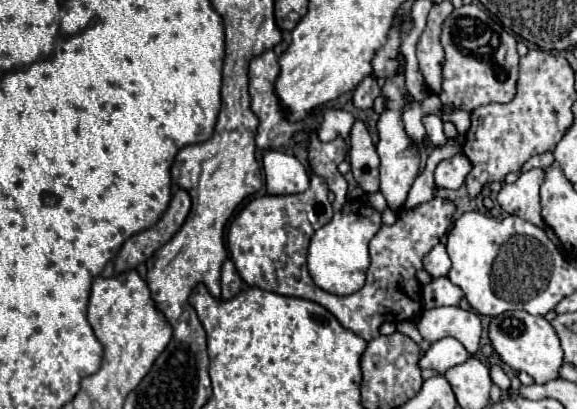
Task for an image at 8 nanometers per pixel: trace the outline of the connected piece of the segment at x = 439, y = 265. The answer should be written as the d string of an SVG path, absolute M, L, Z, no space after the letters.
M438 244L436 248L432 248L432 252L428 252L424 256L424 270L432 276L432 280L448 274L450 260L448 260L448 254L446 254L444 244Z

